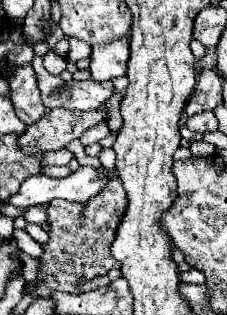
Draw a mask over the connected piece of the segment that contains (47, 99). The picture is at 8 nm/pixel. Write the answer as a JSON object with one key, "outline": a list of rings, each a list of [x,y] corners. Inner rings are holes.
{"outline":[[[34,57],[34,69],[38,75],[38,87],[42,91],[42,103],[46,109],[78,109],[92,111],[98,109],[114,91],[112,81],[60,81],[60,77],[50,75],[40,57]]]}

